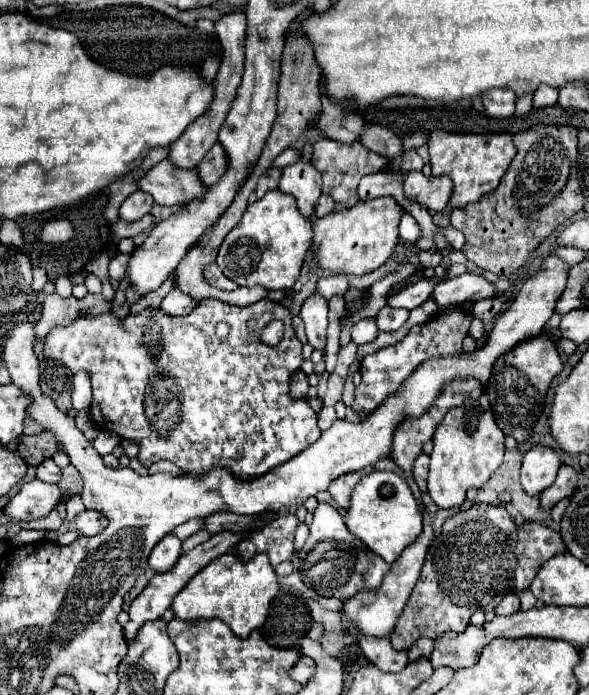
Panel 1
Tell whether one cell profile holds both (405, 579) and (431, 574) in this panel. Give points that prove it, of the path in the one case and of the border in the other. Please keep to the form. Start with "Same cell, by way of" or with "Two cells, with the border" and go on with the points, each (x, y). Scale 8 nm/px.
Two cells, with the border (389, 638), (394, 632), (405, 604), (408, 602), (420, 578), (428, 547), (434, 538)

